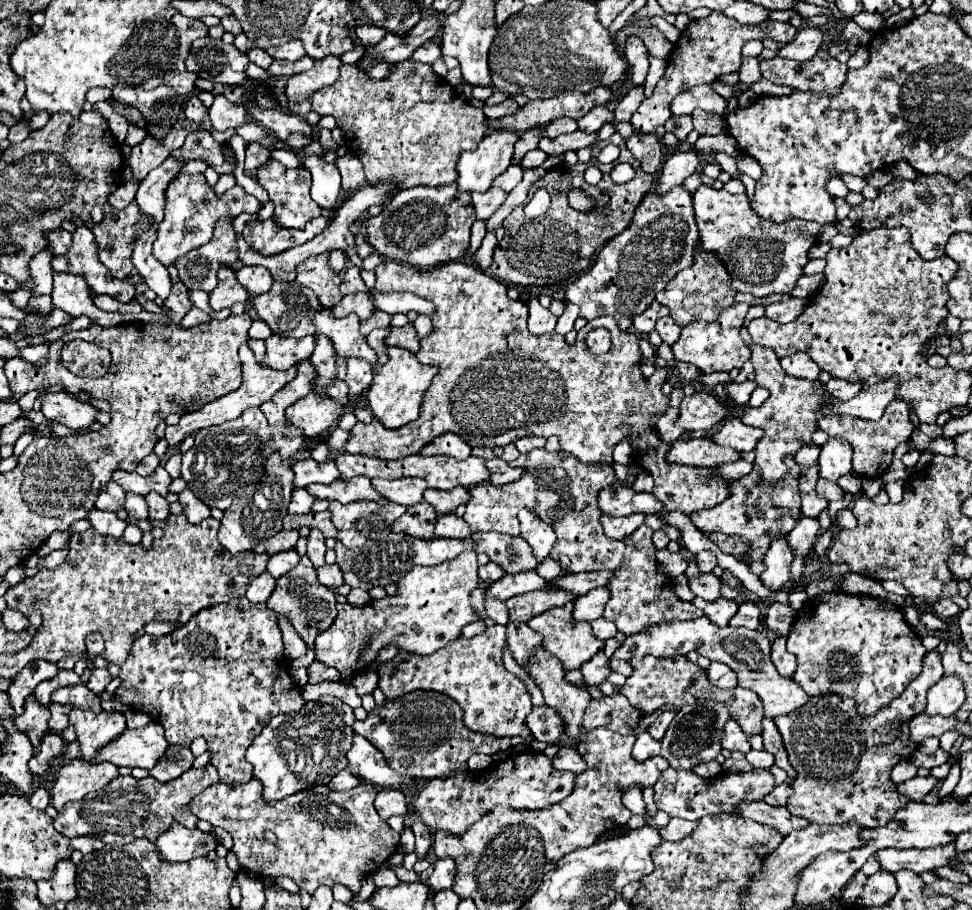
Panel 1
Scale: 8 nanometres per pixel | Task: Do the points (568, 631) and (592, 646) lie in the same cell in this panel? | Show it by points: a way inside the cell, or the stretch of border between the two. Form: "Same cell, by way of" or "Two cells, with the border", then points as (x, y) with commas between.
Same cell, by way of (576, 638)

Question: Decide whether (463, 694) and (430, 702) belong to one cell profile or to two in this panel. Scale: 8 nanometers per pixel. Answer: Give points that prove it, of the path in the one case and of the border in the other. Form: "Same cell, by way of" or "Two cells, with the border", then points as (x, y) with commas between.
Two cells, with the border (404, 695), (416, 690), (438, 691), (449, 695), (450, 698), (455, 699), (461, 705), (464, 711), (465, 722)

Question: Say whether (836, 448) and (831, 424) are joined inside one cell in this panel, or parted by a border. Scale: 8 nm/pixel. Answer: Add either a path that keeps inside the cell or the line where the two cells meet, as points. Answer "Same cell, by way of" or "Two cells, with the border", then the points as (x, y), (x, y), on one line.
Two cells, with the border (830, 438), (844, 439), (852, 447), (852, 472)

